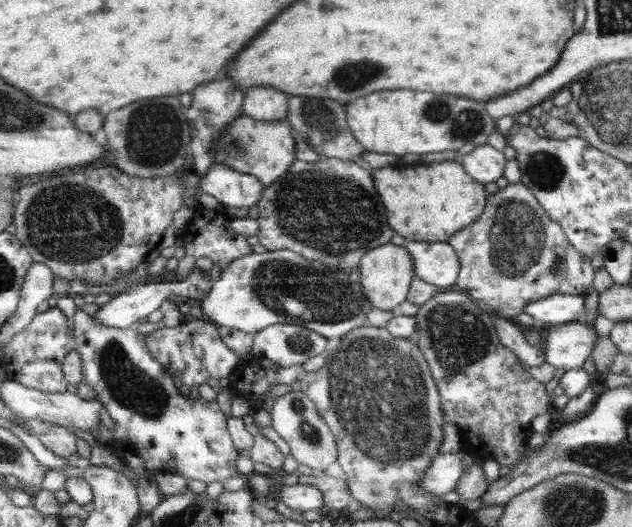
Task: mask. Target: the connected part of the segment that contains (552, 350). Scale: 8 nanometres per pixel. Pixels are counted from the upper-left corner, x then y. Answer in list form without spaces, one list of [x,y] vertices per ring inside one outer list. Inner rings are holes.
[[[569,322],[568,324],[559,324],[558,327],[549,325],[547,330],[547,338],[545,343],[542,343],[543,358],[542,361],[557,369],[569,371],[569,369],[579,369],[582,363],[591,355],[591,350],[595,346],[597,333],[591,325],[587,323]]]

